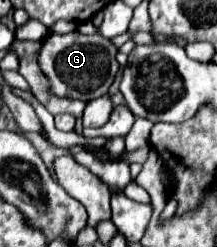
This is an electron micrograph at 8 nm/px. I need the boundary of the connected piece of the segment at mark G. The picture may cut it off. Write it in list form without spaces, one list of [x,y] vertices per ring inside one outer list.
[[[77,31],[67,35],[49,35],[43,39],[43,49],[39,53],[39,65],[47,79],[51,79],[51,91],[59,97],[71,97],[89,101],[105,95],[119,71],[117,63],[119,49],[103,35],[81,35]]]

